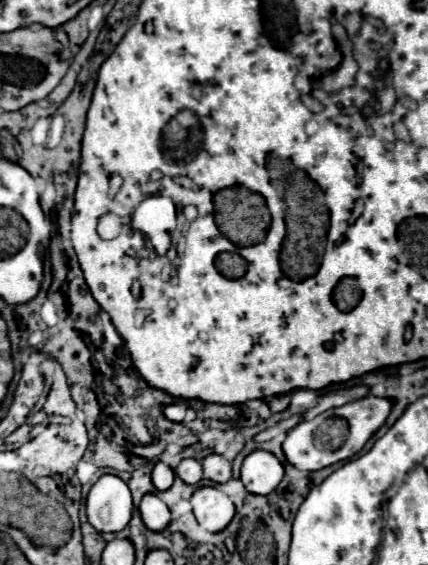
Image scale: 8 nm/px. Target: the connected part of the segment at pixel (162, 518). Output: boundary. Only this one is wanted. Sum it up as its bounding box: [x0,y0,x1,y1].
[140,493,170,531]

